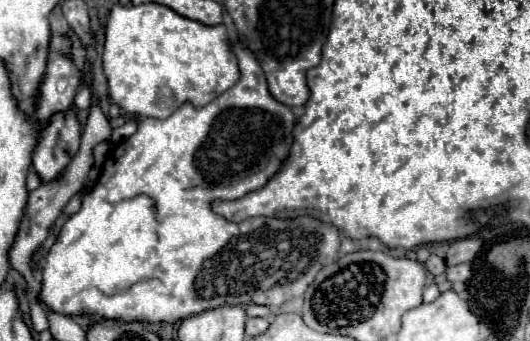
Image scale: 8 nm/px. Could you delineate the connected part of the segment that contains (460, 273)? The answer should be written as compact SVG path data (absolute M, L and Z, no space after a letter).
M463 263L463 265L449 267L445 275L447 275L447 281L451 281L451 283L457 283L457 281L465 283L467 279L471 279L471 275L473 275L473 269L471 269L471 265L469 265L469 263Z

